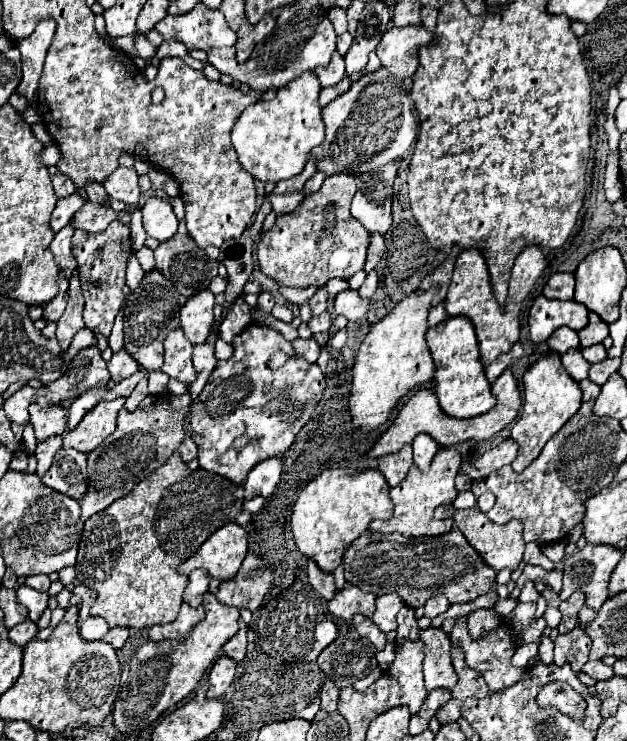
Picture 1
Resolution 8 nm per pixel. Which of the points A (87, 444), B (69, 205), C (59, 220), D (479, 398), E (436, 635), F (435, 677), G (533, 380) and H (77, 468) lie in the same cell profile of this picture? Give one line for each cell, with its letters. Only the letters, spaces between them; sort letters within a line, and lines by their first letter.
A
B C
D
E F
G
H

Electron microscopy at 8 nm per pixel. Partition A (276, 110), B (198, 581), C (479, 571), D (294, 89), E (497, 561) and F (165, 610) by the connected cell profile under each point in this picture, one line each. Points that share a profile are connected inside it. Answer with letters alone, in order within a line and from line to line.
A D
B
C
E
F

